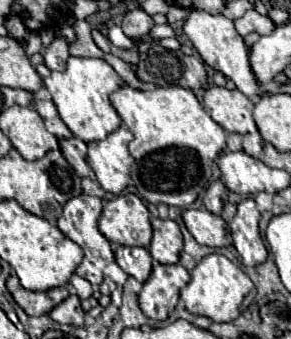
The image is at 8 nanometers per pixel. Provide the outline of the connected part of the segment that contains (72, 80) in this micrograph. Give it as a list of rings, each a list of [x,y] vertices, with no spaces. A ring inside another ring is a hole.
[[[71,57],[63,73],[53,71],[47,79],[43,79],[43,85],[49,89],[63,123],[71,129],[71,133],[77,139],[85,143],[105,139],[111,131],[121,127],[121,117],[109,103],[109,93],[119,89],[123,83],[125,81],[107,61],[83,59],[83,57]]]

